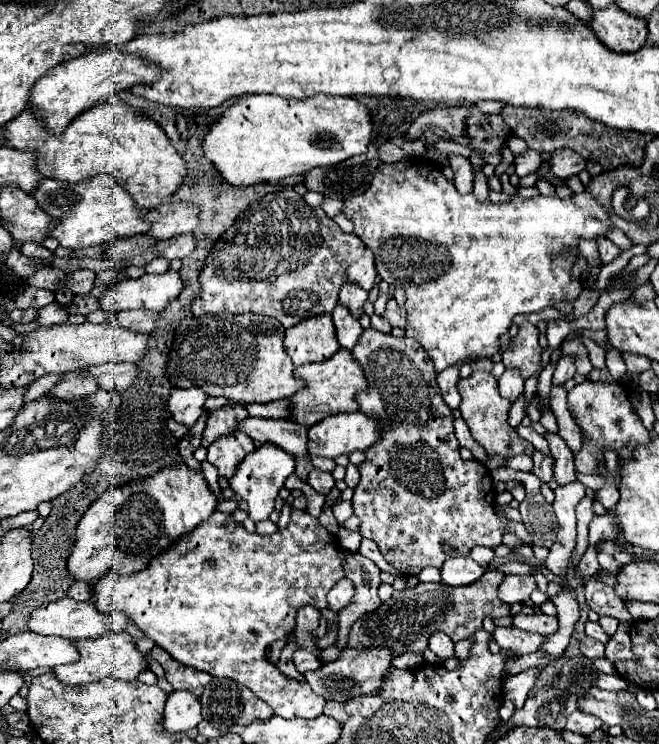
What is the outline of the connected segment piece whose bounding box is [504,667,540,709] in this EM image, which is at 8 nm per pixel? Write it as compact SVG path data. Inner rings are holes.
M532 667L528 671L522 671L518 675L510 675L506 677L504 681L504 691L506 691L506 699L510 699L514 703L516 709L520 709L524 705L524 701L528 699L528 693L530 689L534 687L536 683L536 675L540 673L538 667Z

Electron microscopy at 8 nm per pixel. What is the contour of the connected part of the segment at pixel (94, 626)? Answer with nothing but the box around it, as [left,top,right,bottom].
[28,597,130,639]

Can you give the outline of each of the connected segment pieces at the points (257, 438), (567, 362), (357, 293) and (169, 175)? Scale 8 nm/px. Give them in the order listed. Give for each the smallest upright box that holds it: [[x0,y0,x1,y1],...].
[[236,419,306,457],[554,355,576,385],[338,283,368,319],[4,103,186,209]]

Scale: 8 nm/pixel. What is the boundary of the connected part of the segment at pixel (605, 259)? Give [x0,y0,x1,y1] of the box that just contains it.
[598,239,620,265]

